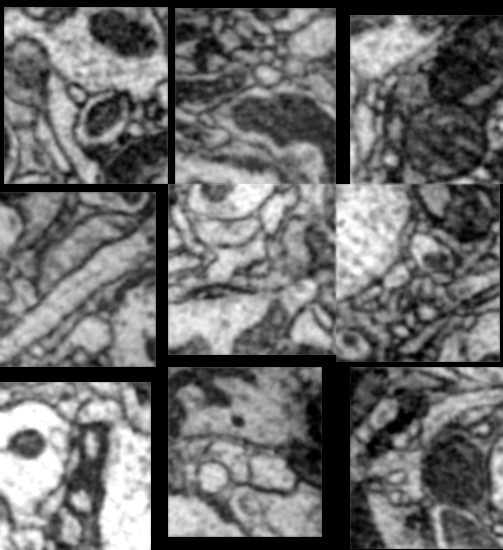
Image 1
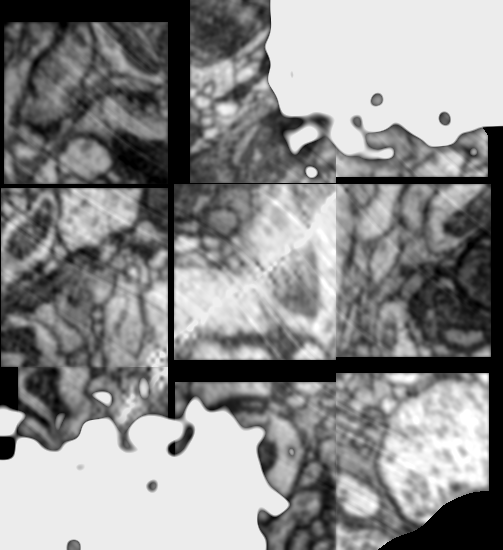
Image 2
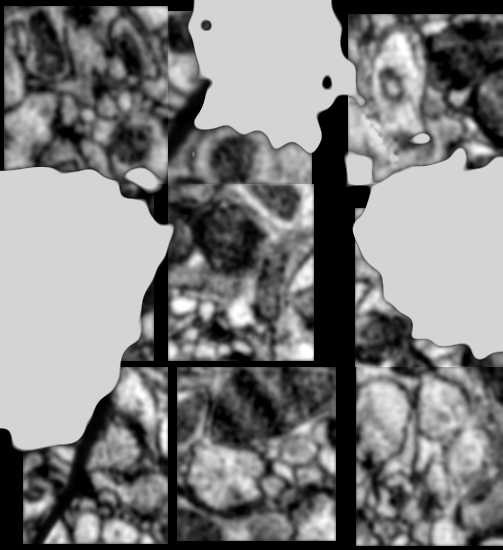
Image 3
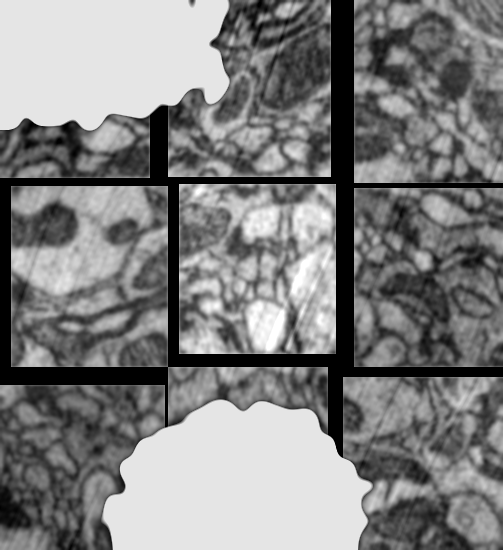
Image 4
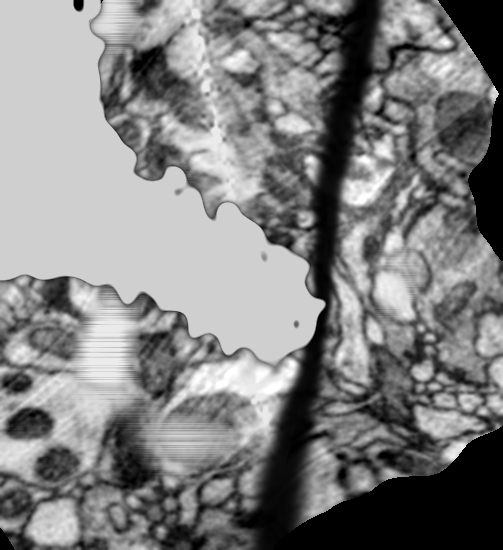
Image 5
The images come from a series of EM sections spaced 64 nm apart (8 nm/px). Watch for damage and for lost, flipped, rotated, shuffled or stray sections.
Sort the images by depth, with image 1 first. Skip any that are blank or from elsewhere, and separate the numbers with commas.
1, 2, 3, 4, 5

